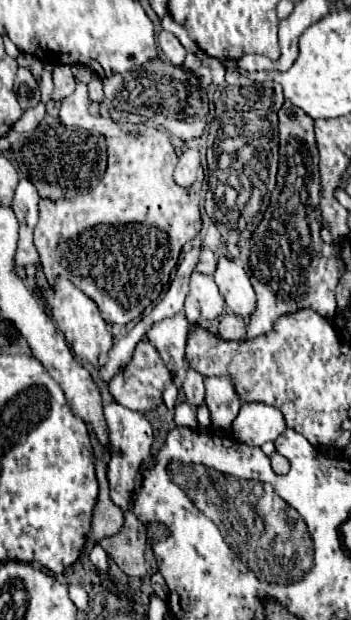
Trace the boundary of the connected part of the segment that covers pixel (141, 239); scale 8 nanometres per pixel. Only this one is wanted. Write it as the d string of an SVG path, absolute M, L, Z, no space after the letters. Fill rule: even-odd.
M77 83L77 89L61 101L59 119L67 127L77 125L105 135L105 177L89 195L79 195L71 201L41 199L33 243L51 287L55 287L57 277L65 277L97 303L107 323L127 325L167 285L183 243L201 229L201 213L189 199L189 193L173 179L177 153L165 129L147 123L131 125L116 123L109 117L91 117L87 109L87 85Z

